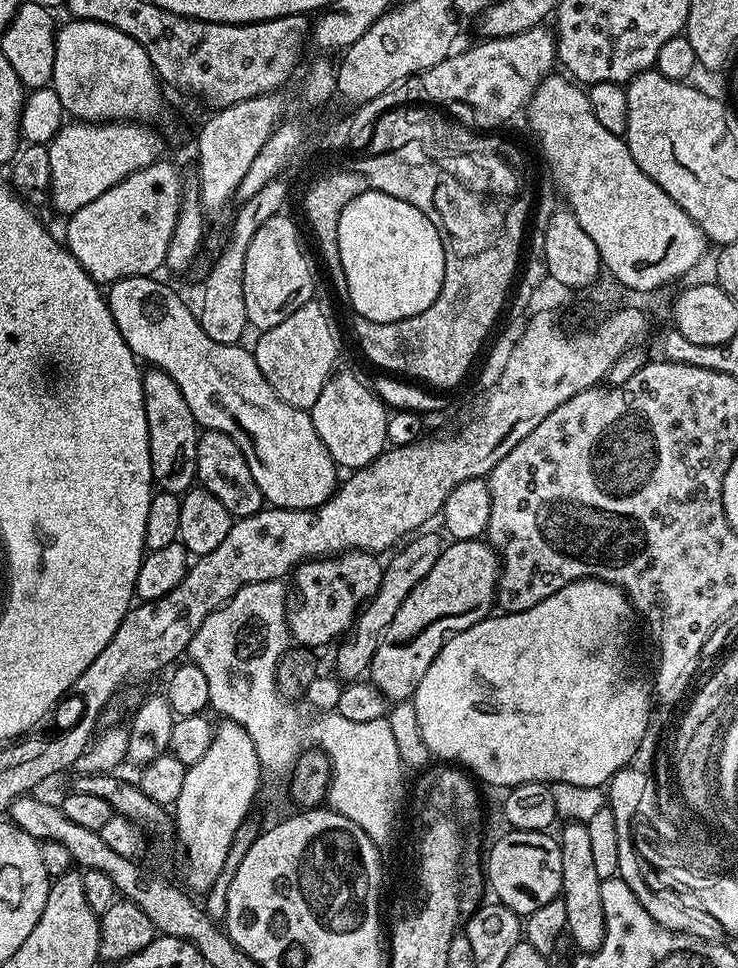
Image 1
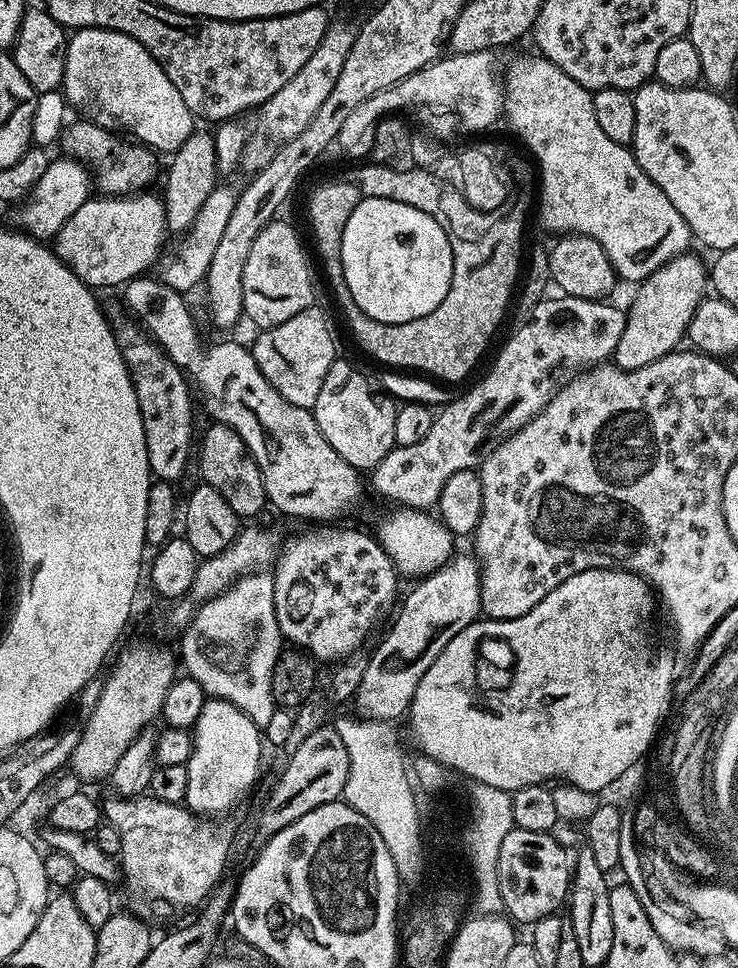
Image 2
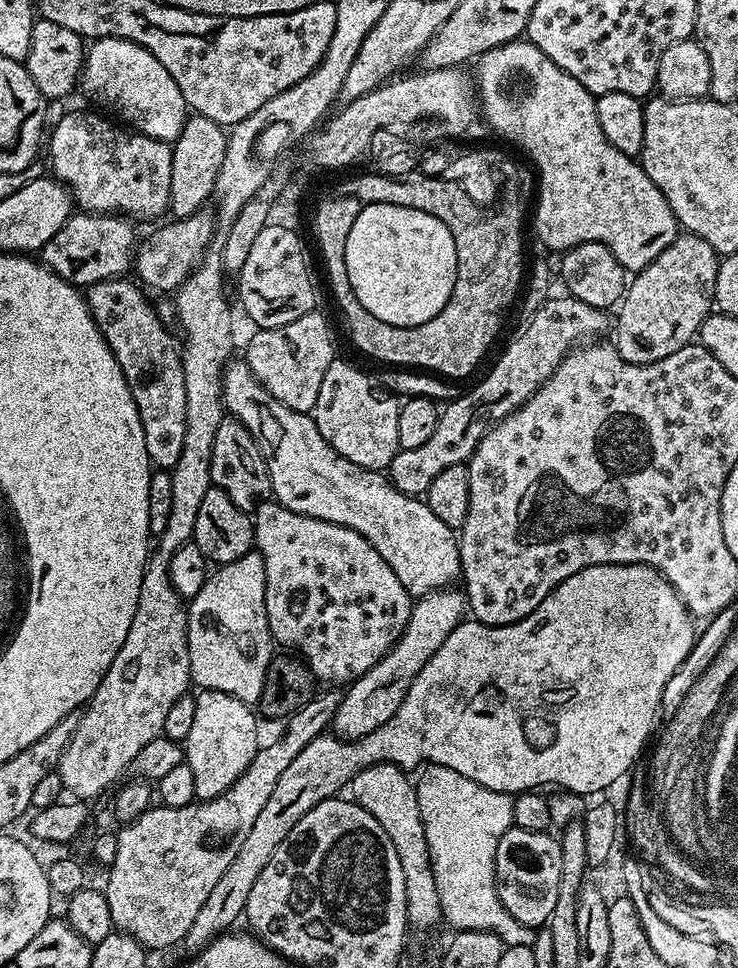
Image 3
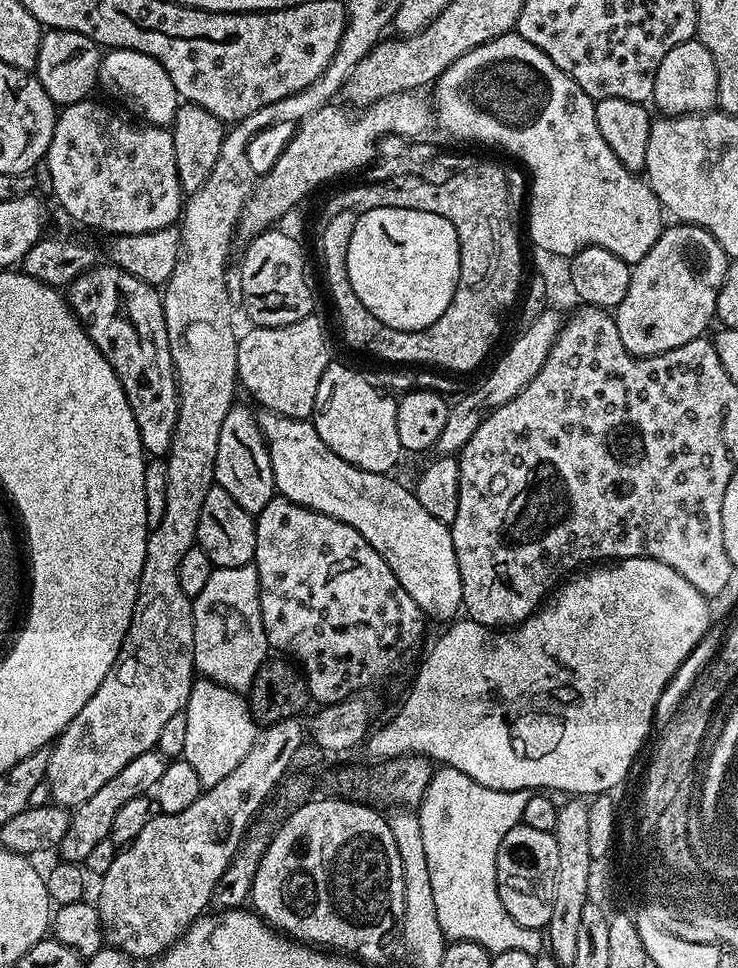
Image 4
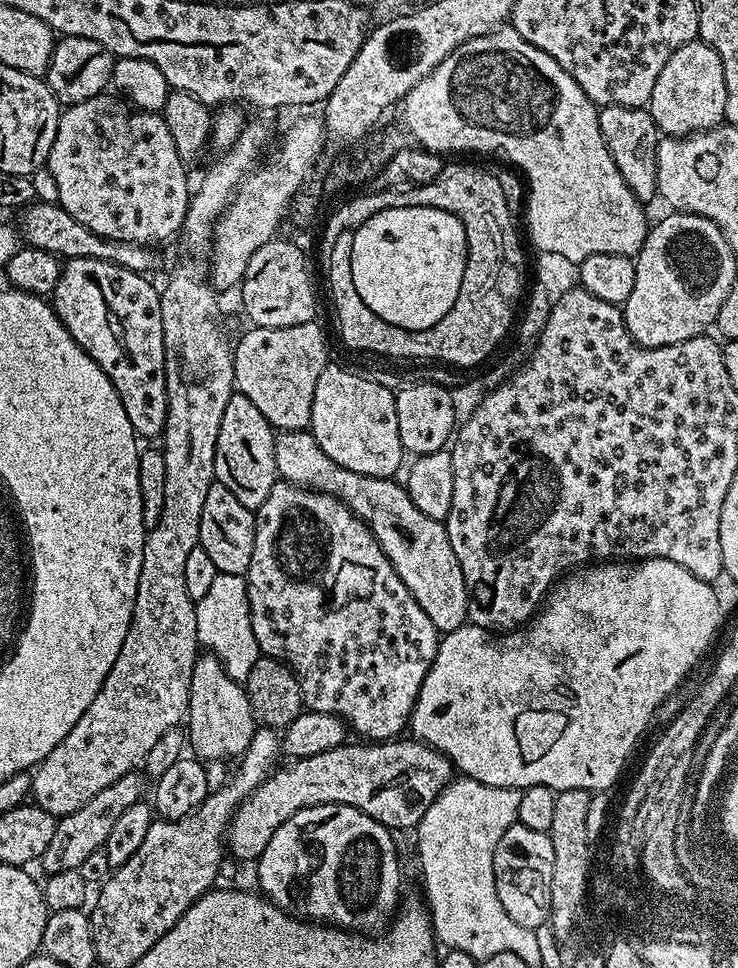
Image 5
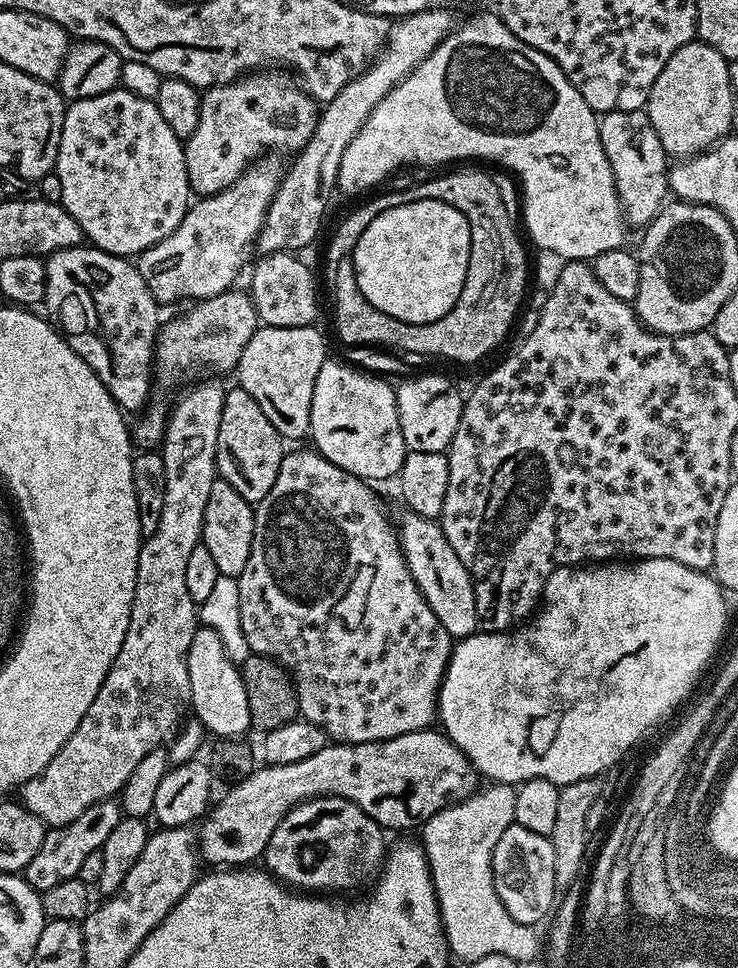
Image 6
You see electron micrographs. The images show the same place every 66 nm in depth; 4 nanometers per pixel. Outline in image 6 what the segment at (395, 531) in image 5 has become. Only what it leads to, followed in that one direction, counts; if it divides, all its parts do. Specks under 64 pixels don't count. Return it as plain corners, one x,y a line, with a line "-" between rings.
405,511
403,515
400,524
398,520
400,549
414,582
420,587
420,593
426,598
430,610
438,614
438,622
446,626
452,637
471,636
477,631
480,619
476,613
472,576
466,566
462,566
462,558
454,554
454,546
450,546
437,521
427,520
409,511

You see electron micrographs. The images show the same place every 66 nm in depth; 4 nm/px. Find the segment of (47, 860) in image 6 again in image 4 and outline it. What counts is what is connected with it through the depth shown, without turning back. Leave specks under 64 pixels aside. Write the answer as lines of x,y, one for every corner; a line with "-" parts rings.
159,750
138,754
138,758
134,758
134,762
127,766
122,766
122,770
118,770
118,774
110,778
110,782
106,782
102,790
98,790
98,794
93,794
91,798
86,798
86,802
76,805
71,813
72,821
66,830
66,836
62,838
58,849
59,859
69,864
83,865
86,854
94,850
94,845
111,837
112,823
118,810
122,810
122,806
126,806
130,798
148,796
155,789
158,778
162,778
168,763

